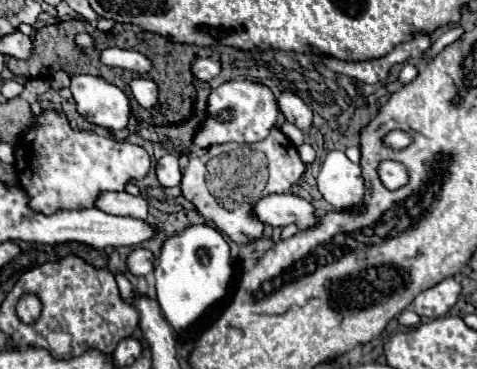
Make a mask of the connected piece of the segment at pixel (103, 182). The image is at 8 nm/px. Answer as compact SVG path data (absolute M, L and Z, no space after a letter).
M46 109L34 117L34 127L28 127L16 143L16 171L18 181L26 195L30 195L30 207L42 211L44 215L54 215L58 207L70 207L70 211L80 211L82 207L94 207L94 195L102 191L124 191L126 183L132 179L144 179L150 171L150 155L144 147L130 141L114 141L102 137L92 129L76 129L70 117L60 109Z

